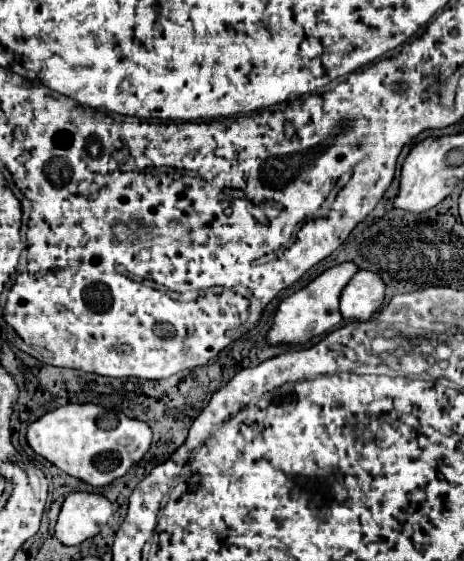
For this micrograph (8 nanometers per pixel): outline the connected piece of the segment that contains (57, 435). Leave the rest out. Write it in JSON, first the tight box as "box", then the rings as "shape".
{"box":[25,404,151,488],"shape":[[[65,404],[29,424],[25,440],[35,454],[57,466],[63,474],[101,488],[121,478],[145,456],[151,436],[145,422],[127,418],[123,412],[111,412],[95,404]]]}

